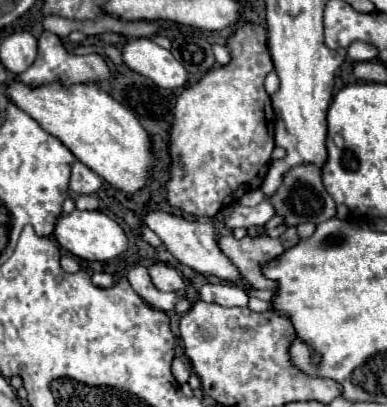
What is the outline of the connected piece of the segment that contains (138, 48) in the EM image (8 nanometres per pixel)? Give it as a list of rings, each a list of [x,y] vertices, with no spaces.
[[[144,37],[128,39],[122,45],[122,61],[132,71],[152,79],[164,89],[178,89],[188,81],[186,69],[182,69],[172,53]]]

